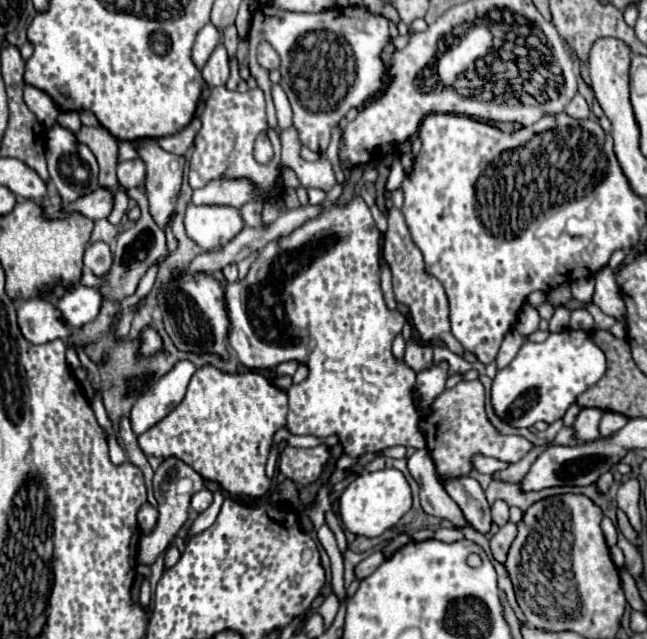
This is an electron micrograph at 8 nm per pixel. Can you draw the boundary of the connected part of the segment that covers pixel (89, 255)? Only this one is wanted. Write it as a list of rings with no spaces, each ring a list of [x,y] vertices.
[[[92,243],[86,247],[84,265],[90,267],[96,275],[104,275],[112,265],[112,251],[106,243]]]

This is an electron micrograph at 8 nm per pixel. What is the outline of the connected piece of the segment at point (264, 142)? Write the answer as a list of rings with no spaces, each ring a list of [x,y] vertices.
[[[260,133],[256,137],[256,143],[254,143],[254,159],[262,165],[270,163],[270,157],[272,157],[272,145],[270,145],[270,139],[266,133]]]

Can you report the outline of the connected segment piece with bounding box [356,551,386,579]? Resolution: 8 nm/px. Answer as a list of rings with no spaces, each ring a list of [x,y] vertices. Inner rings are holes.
[[[374,551],[372,555],[368,555],[368,557],[364,557],[362,559],[362,567],[356,567],[356,577],[358,579],[364,579],[366,575],[370,575],[370,573],[374,573],[376,571],[376,567],[384,561],[386,557],[384,557],[384,553],[382,551]]]

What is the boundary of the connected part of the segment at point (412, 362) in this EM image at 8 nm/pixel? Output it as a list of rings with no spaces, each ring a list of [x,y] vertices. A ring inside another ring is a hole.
[[[412,339],[406,345],[404,361],[406,361],[406,365],[410,365],[410,369],[414,369],[414,373],[426,371],[426,369],[430,369],[430,365],[434,365],[434,361],[432,361],[432,347],[430,345],[420,345],[420,341]]]

